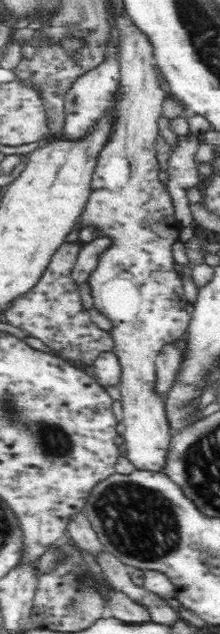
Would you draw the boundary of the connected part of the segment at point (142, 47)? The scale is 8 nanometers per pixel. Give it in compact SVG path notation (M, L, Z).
M119 16L120 40L120 85L118 98L113 112L113 128L107 144L98 154L97 164L90 182L90 198L85 206L85 214L81 218L83 226L97 224L103 228L103 234L111 238L107 253L100 254L97 268L92 273L92 295L94 305L107 316L111 322L109 333L113 337L115 353L122 368L119 390L123 395L122 407L125 418L125 446L127 459L135 464L136 469L148 471L162 471L173 431L166 415L164 396L156 392L157 365L155 365L162 348L170 342L185 338L191 319L191 314L185 309L187 299L181 282L180 274L173 268L175 260L171 251L171 244L179 238L182 226L173 220L172 200L168 190L159 182L159 161L157 161L157 118L162 115L162 102L168 95L162 82L161 75L156 68L156 58L153 44L149 39L131 26L129 17Z

